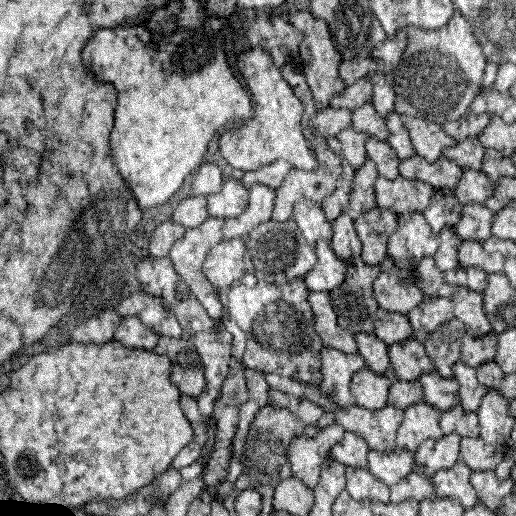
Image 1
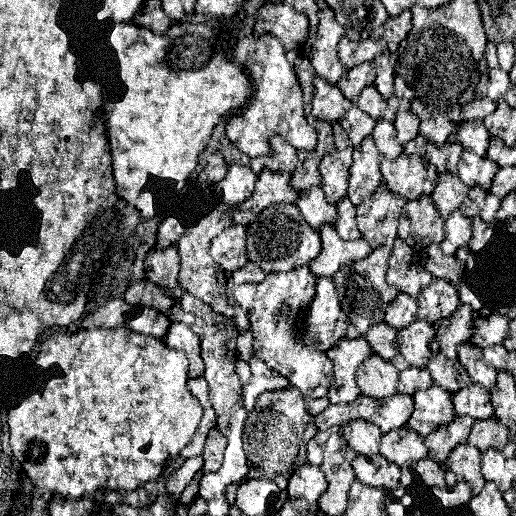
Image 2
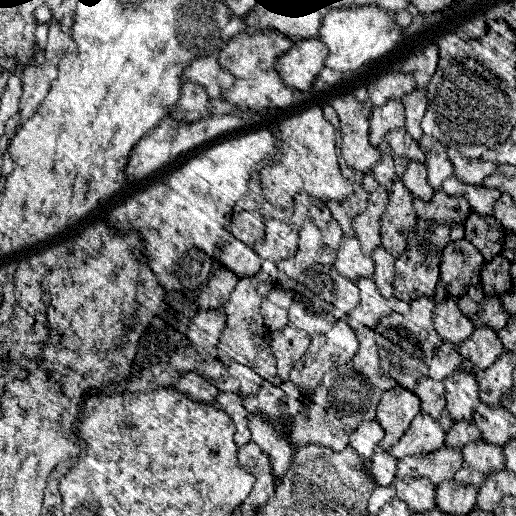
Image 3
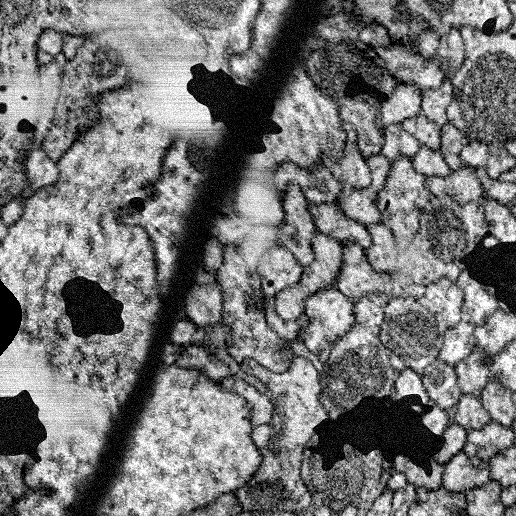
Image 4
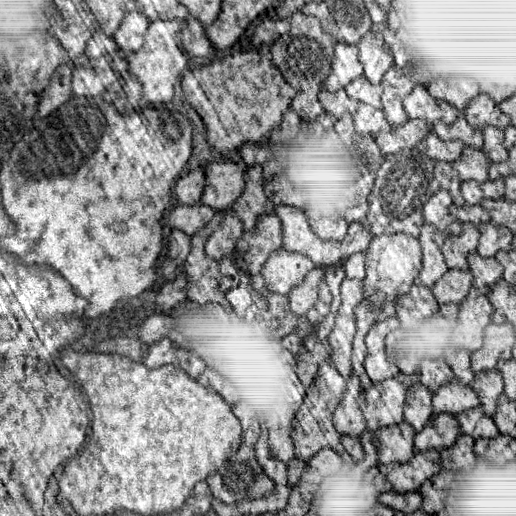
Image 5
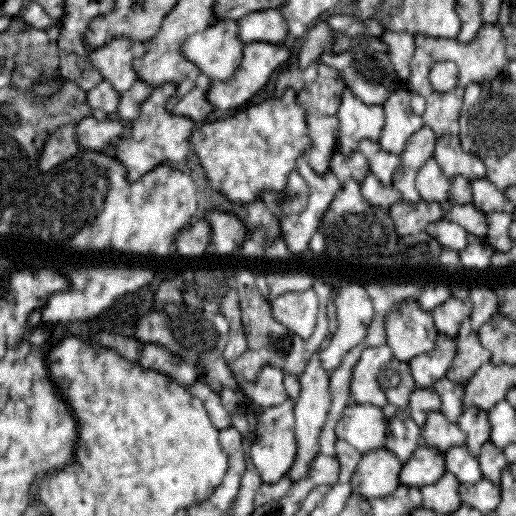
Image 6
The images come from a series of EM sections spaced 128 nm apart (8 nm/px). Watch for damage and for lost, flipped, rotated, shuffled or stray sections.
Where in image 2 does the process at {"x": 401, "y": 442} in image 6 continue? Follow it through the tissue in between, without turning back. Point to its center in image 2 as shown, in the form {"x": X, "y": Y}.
{"x": 388, "y": 413}

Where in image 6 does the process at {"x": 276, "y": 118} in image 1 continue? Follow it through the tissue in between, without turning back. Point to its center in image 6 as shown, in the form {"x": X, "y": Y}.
{"x": 240, "y": 156}

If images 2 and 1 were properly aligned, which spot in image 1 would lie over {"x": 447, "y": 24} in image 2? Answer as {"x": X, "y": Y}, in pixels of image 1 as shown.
{"x": 441, "y": 35}

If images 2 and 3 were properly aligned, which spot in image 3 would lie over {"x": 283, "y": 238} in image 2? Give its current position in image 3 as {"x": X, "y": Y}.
{"x": 327, "y": 300}

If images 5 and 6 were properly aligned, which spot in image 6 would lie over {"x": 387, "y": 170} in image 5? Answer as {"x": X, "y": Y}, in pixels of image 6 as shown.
{"x": 393, "y": 256}

